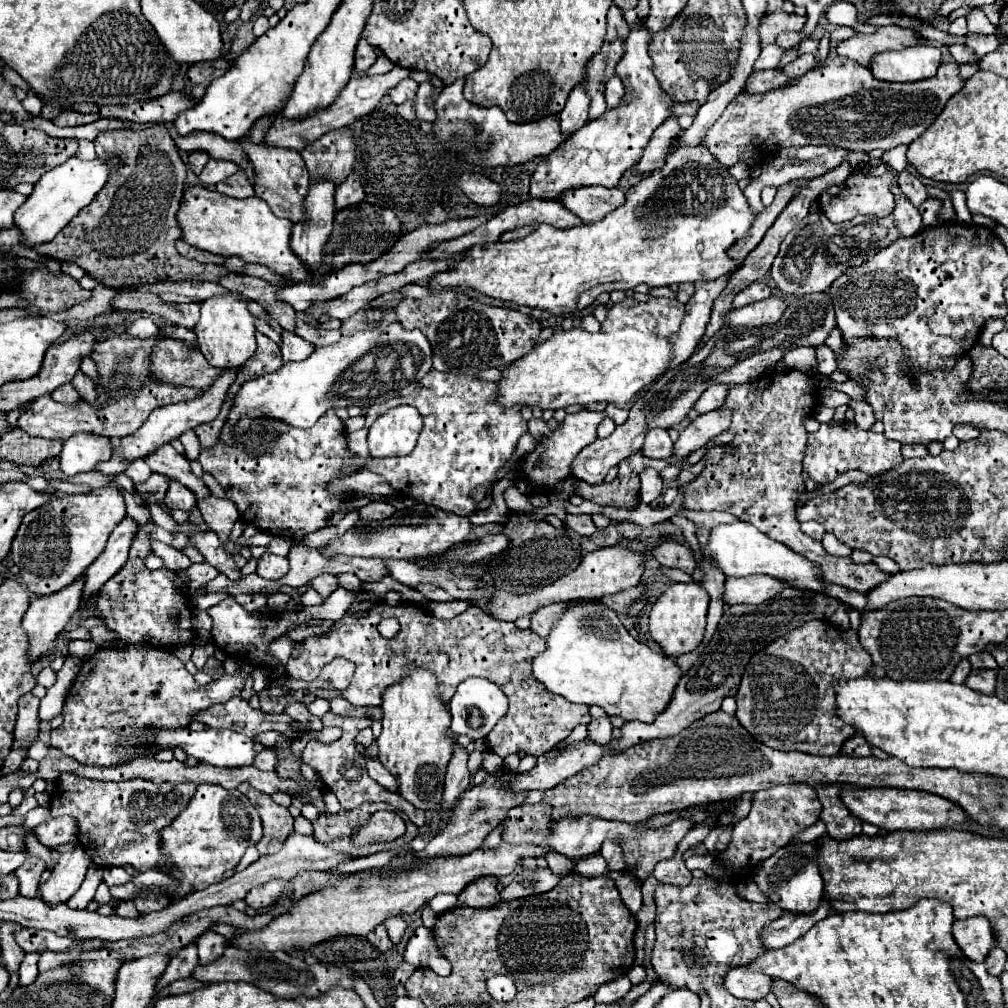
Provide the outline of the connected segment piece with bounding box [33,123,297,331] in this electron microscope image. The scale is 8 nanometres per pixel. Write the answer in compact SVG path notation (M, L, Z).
M155 123L141 131L103 131L93 143L99 157L107 157L107 153L119 149L125 161L111 173L107 185L95 195L95 201L81 209L53 241L33 247L39 255L77 263L97 283L113 289L155 281L215 281L225 289L243 289L243 293L247 293L251 301L261 303L285 331L295 331L297 311L291 309L289 303L277 299L277 291L283 289L283 285L229 273L221 265L191 261L175 249L175 241L181 237L177 211L183 201L187 165L169 137L165 123Z

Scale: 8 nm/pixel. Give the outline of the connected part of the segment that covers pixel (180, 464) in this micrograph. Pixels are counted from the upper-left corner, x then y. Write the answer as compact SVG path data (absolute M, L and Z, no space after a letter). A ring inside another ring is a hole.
M165 443L165 445L161 445L157 451L149 453L149 455L145 457L145 463L147 463L155 473L163 473L163 475L167 475L167 477L183 483L183 485L189 487L199 499L209 493L209 489L205 487L205 483L191 473L189 461L187 461L183 455L179 455L179 453L171 447L171 443Z

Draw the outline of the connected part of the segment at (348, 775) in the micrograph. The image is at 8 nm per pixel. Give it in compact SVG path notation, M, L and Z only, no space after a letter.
M329 711L329 713L325 713L321 717L321 723L325 727L339 727L343 731L343 735L337 741L329 743L329 745L323 745L319 741L309 741L307 749L303 751L303 761L309 767L313 767L323 777L327 789L337 795L337 799L343 805L343 809L355 809L355 807L359 807L359 805L363 805L367 801L375 801L375 803L383 801L383 803L393 805L397 811L403 811L415 825L423 825L425 823L425 813L423 811L419 811L417 807L413 807L409 801L401 799L399 793L391 793L391 791L383 789L381 785L377 785L369 777L369 773L367 773L367 759L363 759L363 755L355 749L355 745L357 745L355 737L357 737L357 733L361 729L365 729L365 727L371 725L371 719L367 719L367 717L341 717L341 715L333 715Z

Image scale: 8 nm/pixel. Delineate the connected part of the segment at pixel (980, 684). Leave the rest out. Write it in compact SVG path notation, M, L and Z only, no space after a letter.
M981 669L981 671L971 671L967 681L967 687L979 691L979 693L987 693L993 695L995 693L995 685L997 685L997 671L995 669Z

